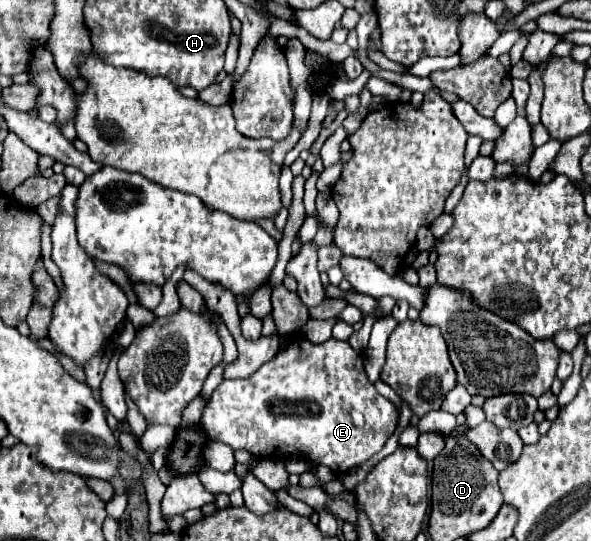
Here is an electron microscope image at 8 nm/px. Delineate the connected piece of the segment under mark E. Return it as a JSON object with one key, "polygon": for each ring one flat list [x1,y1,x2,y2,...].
{"polygon":[[294,339,294,341,292,341,286,349,282,349,274,359,270,359,268,363,264,363,252,377,248,377,248,379,236,379,236,381,232,381,232,379,222,381,222,383,216,387,216,391,212,393,212,397,210,397,210,401,208,401,206,409,204,409,204,415,202,415,202,419,200,419,200,425,202,425,202,429,206,431,208,439,212,439,212,441,222,441,222,443,230,445,232,449,246,449,246,451,250,451,250,453,254,453,254,455,258,455,258,457,276,457,276,455,278,455,278,457,290,457,290,459,306,459,306,461,312,463,312,465,326,465,334,475,344,475,344,473,348,473,350,469,366,463,370,457,374,457,374,455,386,445,388,437,390,437,390,435,394,433,394,429,396,429,396,421,398,421,396,407,394,407,388,399,384,399,384,397,376,391,376,387,368,381,368,377,366,377,366,373,364,373,364,359,362,359,362,355,360,355,358,351,354,351,354,349,350,347,348,341,328,339,326,343,314,345,314,343,306,341,306,339,302,339,302,351,300,351,300,343]]}

